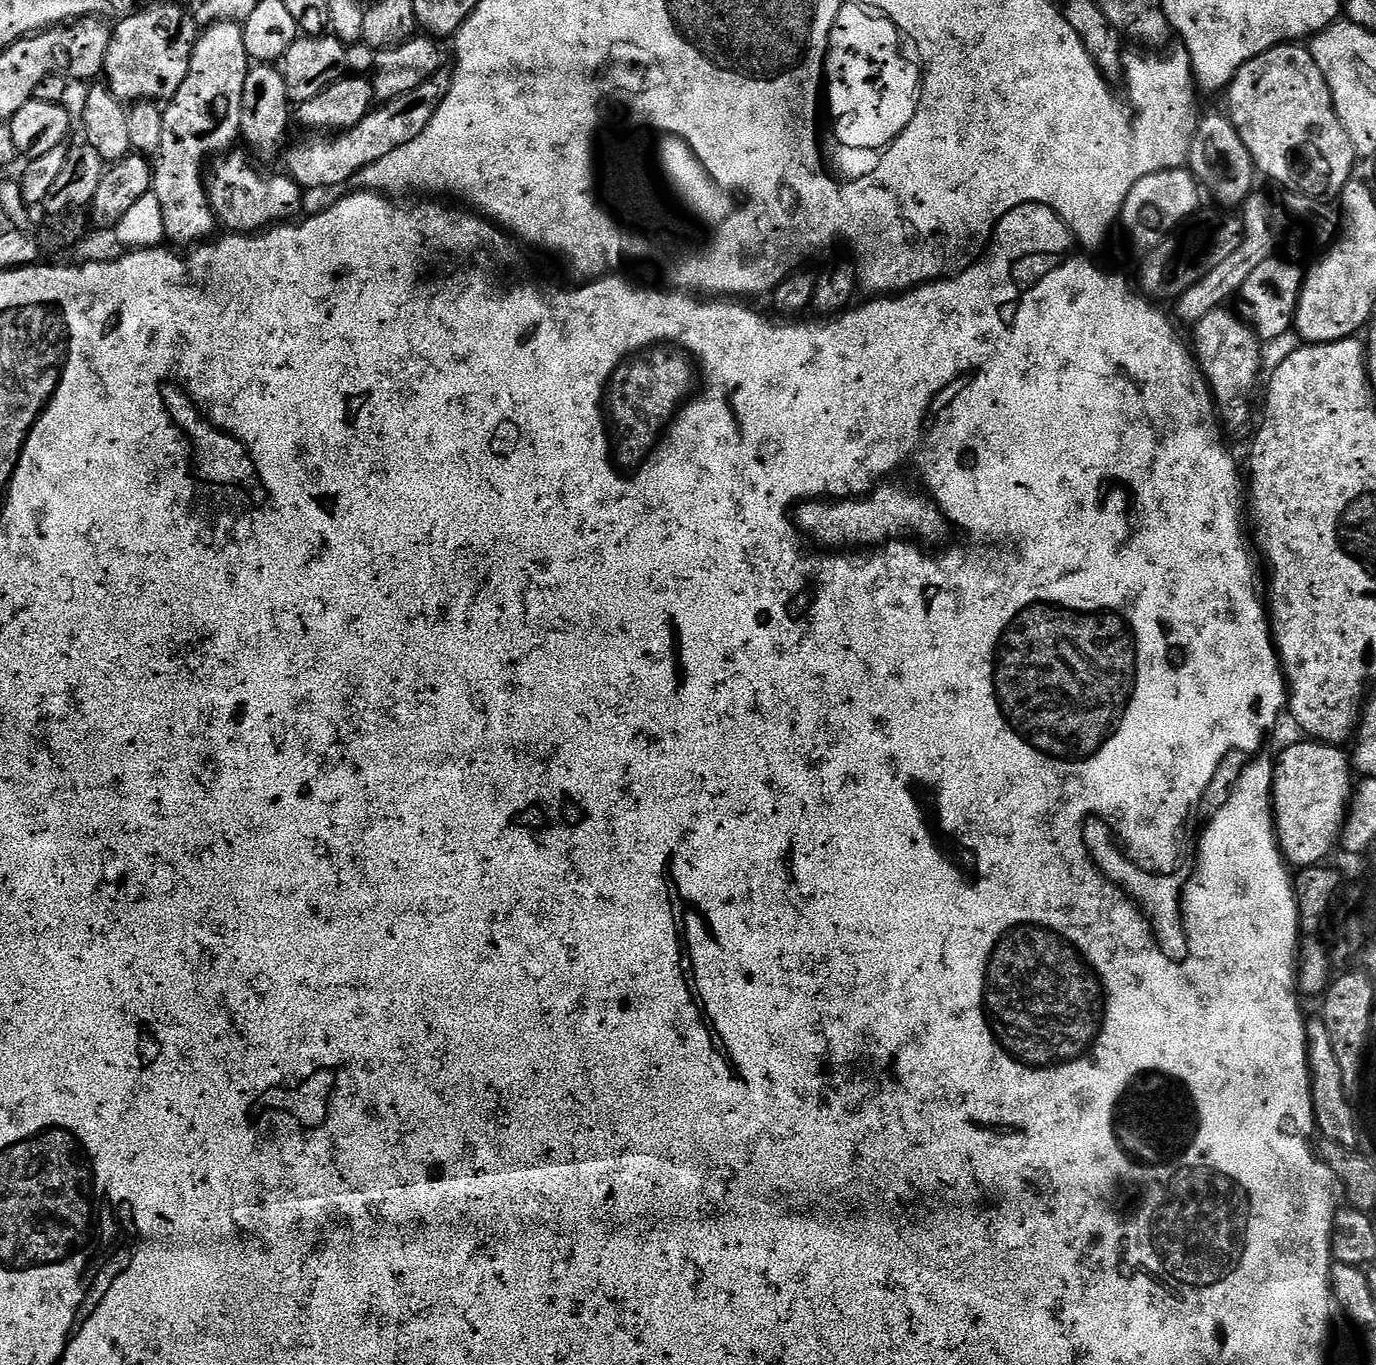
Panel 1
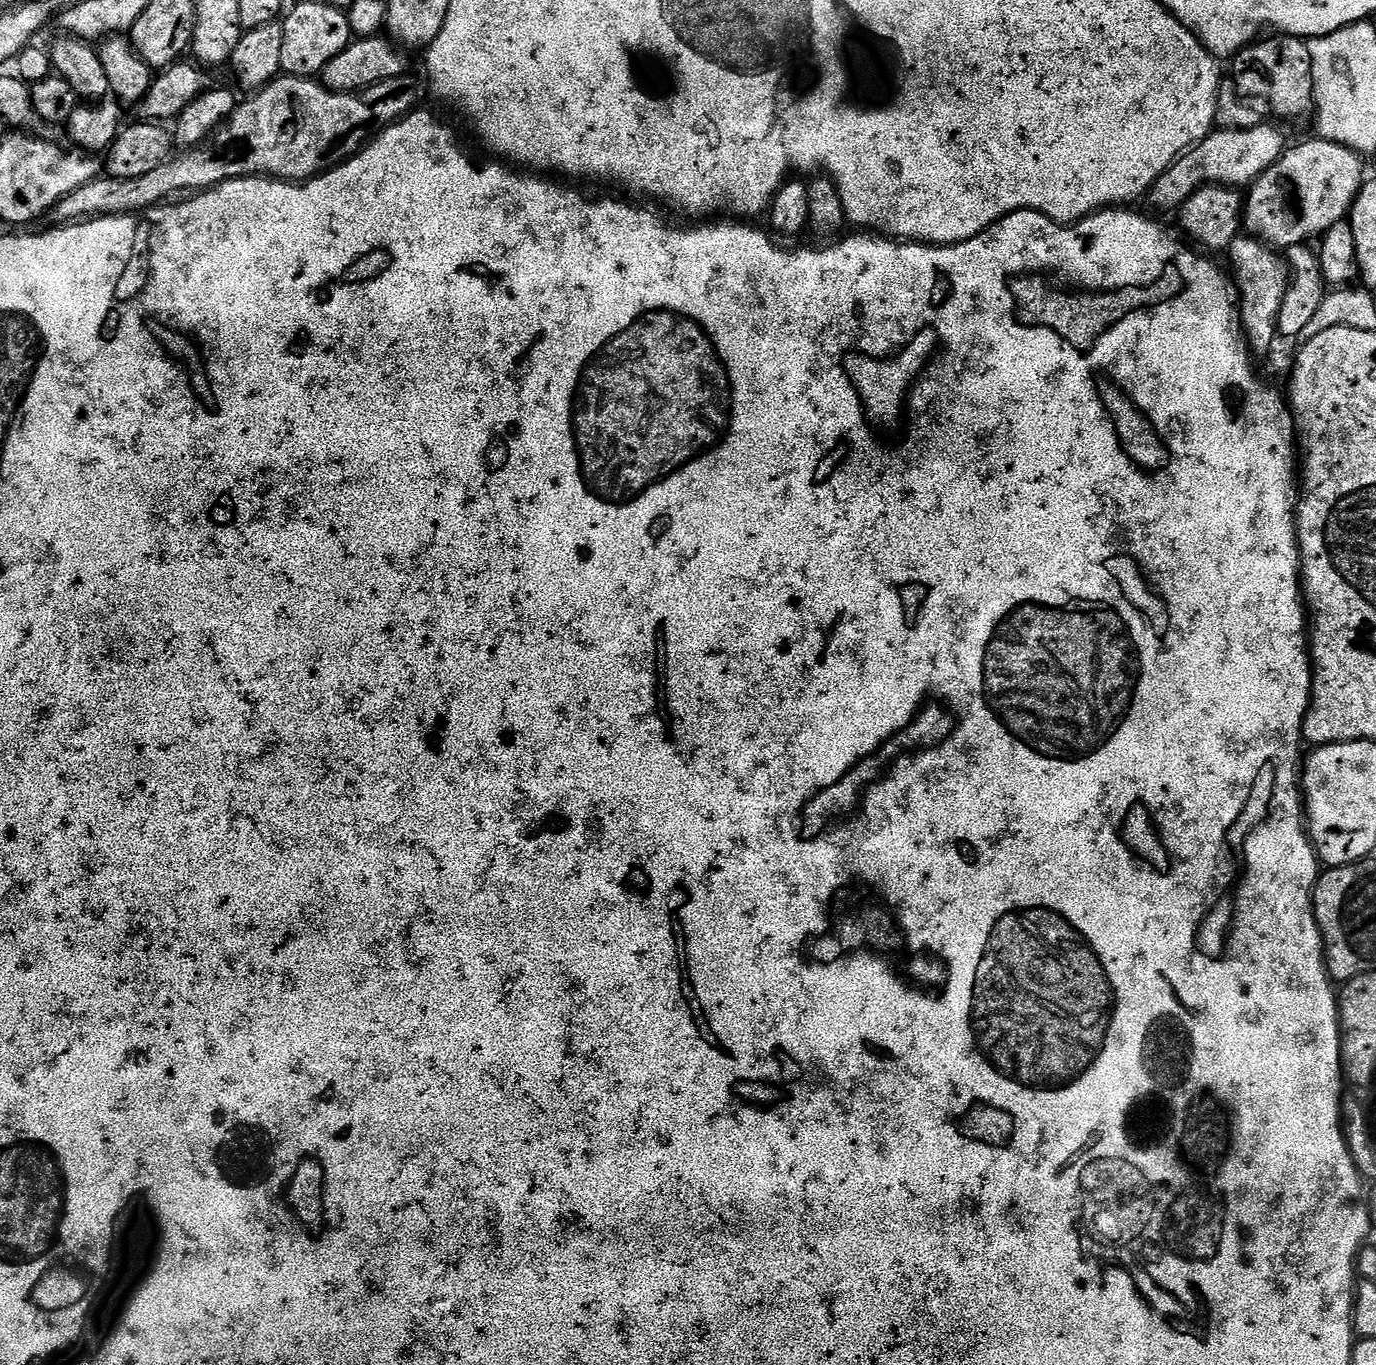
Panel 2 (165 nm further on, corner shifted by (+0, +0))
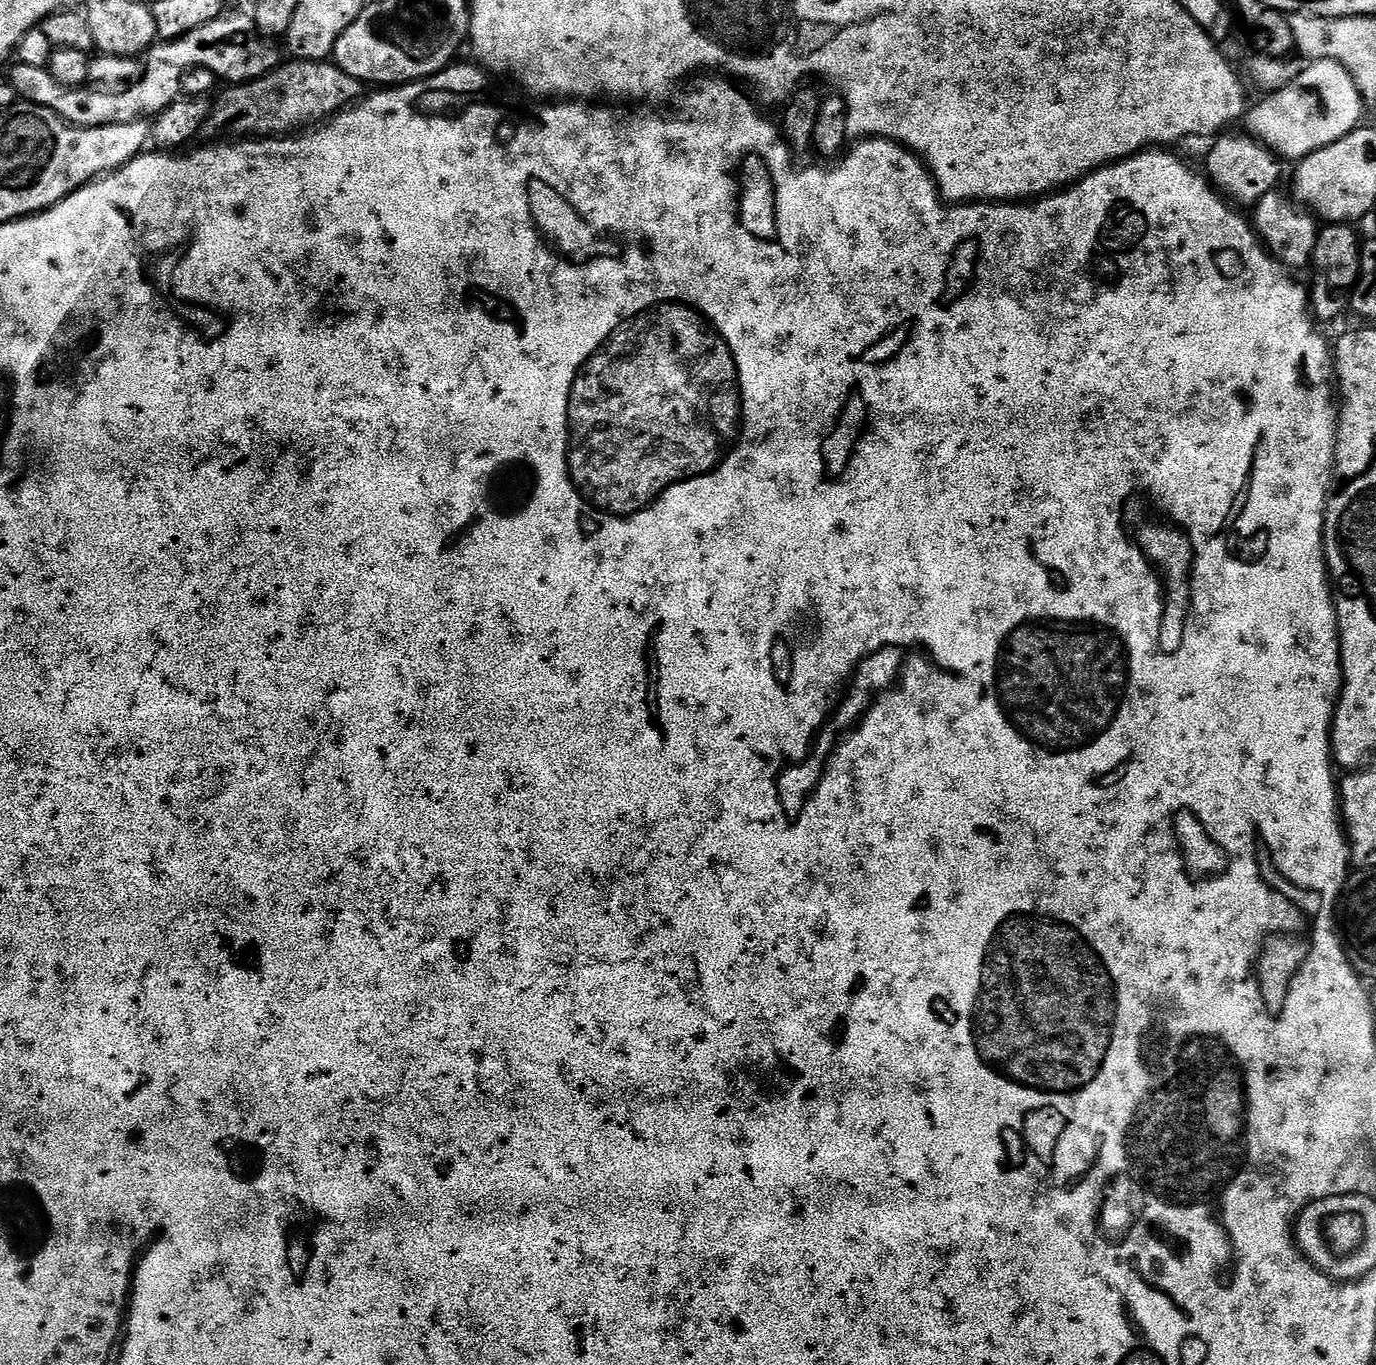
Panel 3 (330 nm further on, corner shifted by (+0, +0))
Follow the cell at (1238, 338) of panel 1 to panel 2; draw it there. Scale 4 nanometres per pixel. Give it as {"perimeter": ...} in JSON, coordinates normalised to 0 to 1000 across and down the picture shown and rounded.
{"perimeter":[[[901,173],[899,176],[898,174],[895,177],[895,199],[897,200],[898,213],[901,215],[902,238],[909,257],[916,262],[924,256],[924,251],[927,249],[927,232],[929,234],[936,218],[938,194],[928,182],[915,174],[908,173]]]}

